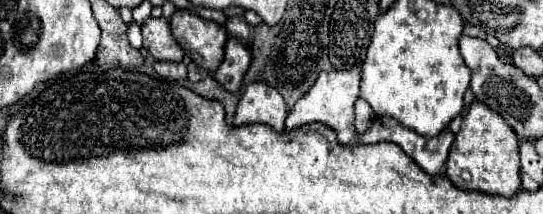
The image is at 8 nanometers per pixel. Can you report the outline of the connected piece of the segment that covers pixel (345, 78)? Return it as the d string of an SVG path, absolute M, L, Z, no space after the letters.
M359 68L321 72L319 78L315 80L313 88L303 98L299 98L295 108L289 112L287 122L285 122L287 130L295 130L299 126L305 126L311 122L321 122L337 132L337 140L341 144L349 144L355 138L355 124L353 124L355 112L353 112L353 108L359 98L359 80L361 80Z

